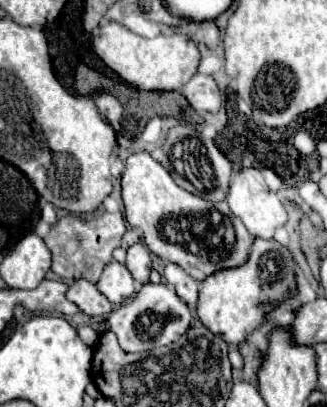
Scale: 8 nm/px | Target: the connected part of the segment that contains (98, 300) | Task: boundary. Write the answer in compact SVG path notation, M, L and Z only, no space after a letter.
M77 279L69 287L67 299L73 301L89 317L107 317L113 311L113 305L107 301L107 297L91 281L85 279Z

